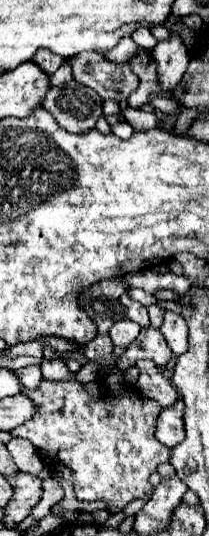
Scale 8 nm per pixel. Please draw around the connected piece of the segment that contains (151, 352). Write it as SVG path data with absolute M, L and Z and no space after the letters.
M148 325L148 327L142 327L134 345L130 345L130 349L117 359L117 367L126 371L135 365L138 359L152 359L158 367L162 367L164 363L168 363L170 357L172 357L172 351L166 345L166 339L162 337L162 333L152 325Z

